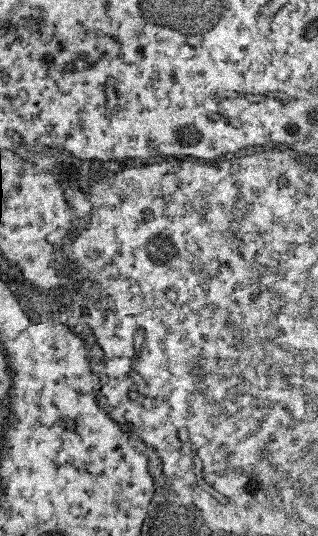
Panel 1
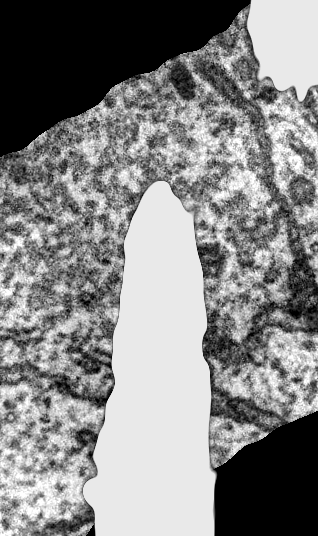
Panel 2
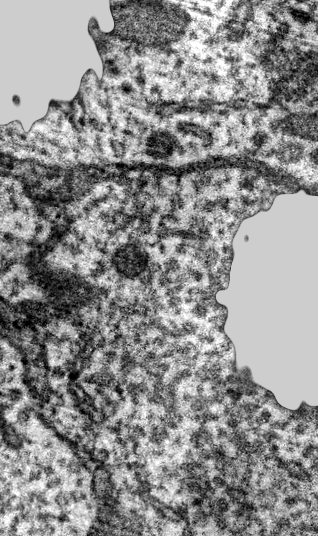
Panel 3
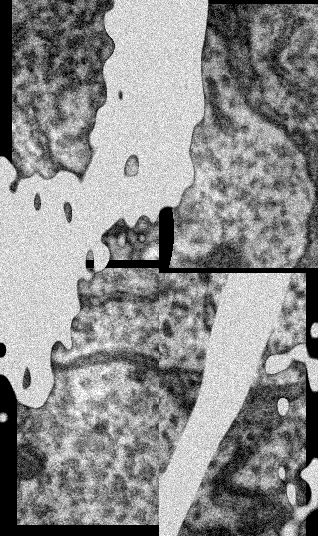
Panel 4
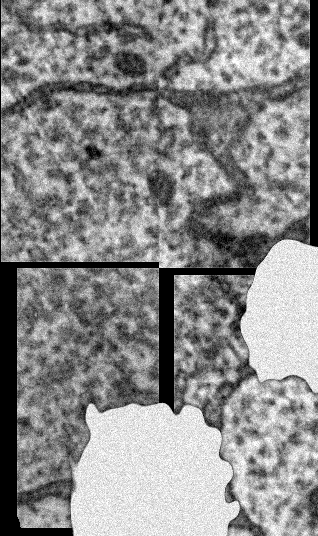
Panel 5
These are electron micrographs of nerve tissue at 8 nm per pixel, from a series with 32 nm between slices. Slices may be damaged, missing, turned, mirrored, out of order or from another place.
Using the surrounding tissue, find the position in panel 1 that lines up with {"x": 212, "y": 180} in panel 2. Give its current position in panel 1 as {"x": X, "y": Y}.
{"x": 233, "y": 214}

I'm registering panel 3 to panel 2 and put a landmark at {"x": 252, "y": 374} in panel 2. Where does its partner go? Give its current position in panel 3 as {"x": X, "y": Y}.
{"x": 7, "y": 263}

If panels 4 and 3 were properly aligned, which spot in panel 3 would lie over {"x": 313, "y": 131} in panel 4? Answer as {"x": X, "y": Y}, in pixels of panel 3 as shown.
{"x": 102, "y": 450}

